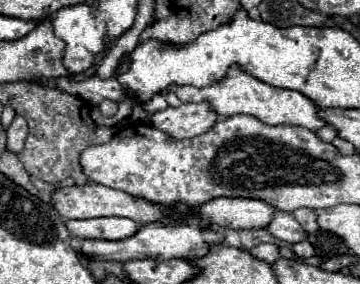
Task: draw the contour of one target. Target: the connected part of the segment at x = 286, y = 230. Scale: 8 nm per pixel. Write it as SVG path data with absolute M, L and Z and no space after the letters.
M275 211L271 223L267 225L267 231L287 243L299 243L303 241L307 235L303 231L303 227L295 221L295 217L291 213L283 213L283 211Z

